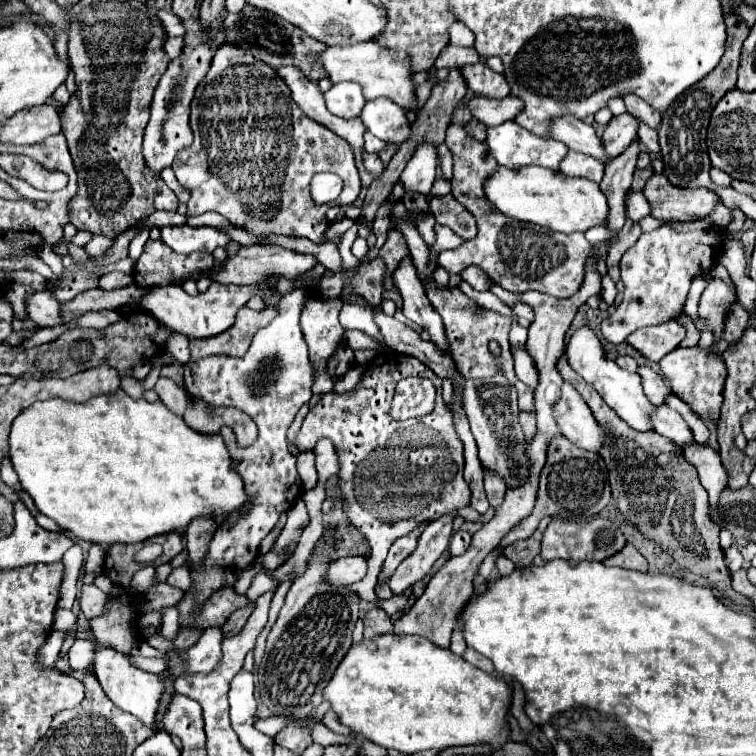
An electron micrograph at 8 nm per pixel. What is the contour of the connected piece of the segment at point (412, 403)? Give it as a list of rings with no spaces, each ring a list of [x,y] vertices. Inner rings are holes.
[[[401,379],[393,397],[391,417],[397,421],[421,417],[433,411],[435,387],[429,379]]]

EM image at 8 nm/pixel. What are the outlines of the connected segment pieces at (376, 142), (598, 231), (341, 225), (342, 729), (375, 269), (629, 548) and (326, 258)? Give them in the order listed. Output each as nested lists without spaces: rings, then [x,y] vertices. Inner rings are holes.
[[[369,131],[365,133],[365,149],[367,149],[369,153],[379,153],[379,151],[383,151],[385,147],[387,147],[387,143],[385,143],[385,141],[381,141],[381,139],[373,137]]]
[[[597,225],[597,227],[587,229],[587,231],[585,231],[585,237],[587,237],[589,243],[595,245],[595,243],[601,243],[601,241],[609,239],[609,237],[611,237],[611,231],[609,231],[607,227],[603,227],[603,225]]]
[[[343,217],[343,219],[339,219],[339,221],[333,221],[333,223],[329,225],[329,229],[325,231],[327,241],[333,241],[335,237],[343,235],[343,233],[353,225],[353,223],[355,223],[355,221],[353,221],[353,219],[347,219],[347,217]]]
[[[327,711],[327,713],[325,713],[325,717],[323,717],[321,721],[325,723],[325,727],[329,727],[329,729],[331,729],[331,731],[335,731],[335,733],[341,733],[341,735],[349,735],[349,733],[351,733],[351,729],[349,729],[349,727],[341,725],[341,723],[337,721],[337,717],[333,717],[333,711]]]
[[[381,257],[373,259],[371,263],[363,263],[357,277],[349,283],[351,289],[357,289],[357,293],[361,293],[363,297],[367,297],[367,301],[373,301],[373,305],[381,303],[381,295],[385,291],[383,285],[383,277],[385,277],[385,263]]]
[[[627,543],[613,557],[605,559],[603,565],[607,565],[607,567],[615,565],[615,567],[623,567],[623,569],[635,569],[635,571],[643,571],[643,573],[647,571],[647,559],[631,543]]]
[[[335,243],[317,245],[315,257],[317,257],[329,271],[341,271],[341,255],[339,255]]]

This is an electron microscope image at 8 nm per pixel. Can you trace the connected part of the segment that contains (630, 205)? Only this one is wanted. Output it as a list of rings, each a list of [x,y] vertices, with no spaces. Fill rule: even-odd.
[[[631,191],[631,193],[627,195],[627,217],[637,223],[637,221],[643,219],[645,215],[649,215],[649,203],[645,201],[643,193]]]

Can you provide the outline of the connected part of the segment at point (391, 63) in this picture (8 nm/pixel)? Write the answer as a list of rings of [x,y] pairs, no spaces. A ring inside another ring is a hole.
[[[365,41],[365,43],[355,43],[355,45],[327,47],[319,55],[315,55],[315,59],[323,65],[331,83],[355,81],[363,87],[363,95],[367,99],[387,97],[399,107],[417,109],[415,107],[415,87],[411,85],[411,79],[409,79],[413,71],[409,69],[409,59],[405,57],[405,53],[395,53],[373,41]]]

